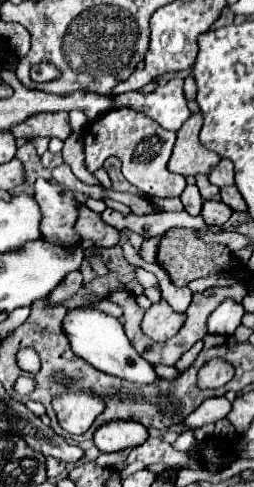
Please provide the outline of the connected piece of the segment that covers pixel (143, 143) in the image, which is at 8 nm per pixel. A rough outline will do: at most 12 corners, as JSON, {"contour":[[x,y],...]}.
{"contour":[[132,108],[82,132],[86,168],[122,160],[124,178],[172,198],[184,176],[166,168],[176,132]]}

